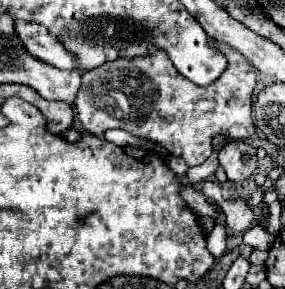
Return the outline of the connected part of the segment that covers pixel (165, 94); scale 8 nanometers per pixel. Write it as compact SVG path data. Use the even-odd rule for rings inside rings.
M219 45L219 49L227 53L229 65L217 81L205 87L199 87L187 81L175 69L175 65L171 65L171 59L165 53L153 53L151 57L117 59L113 63L103 63L101 67L87 71L81 77L81 87L73 101L73 107L77 109L83 129L95 135L103 135L109 129L125 129L133 135L139 135L139 137L145 137L145 139L151 139L163 145L169 153L181 157L189 167L201 165L213 153L211 141L215 135L225 135L227 139L251 137L255 133L255 123L251 115L251 97L255 89L255 67L241 53L235 53L235 49L227 49L227 45Z

